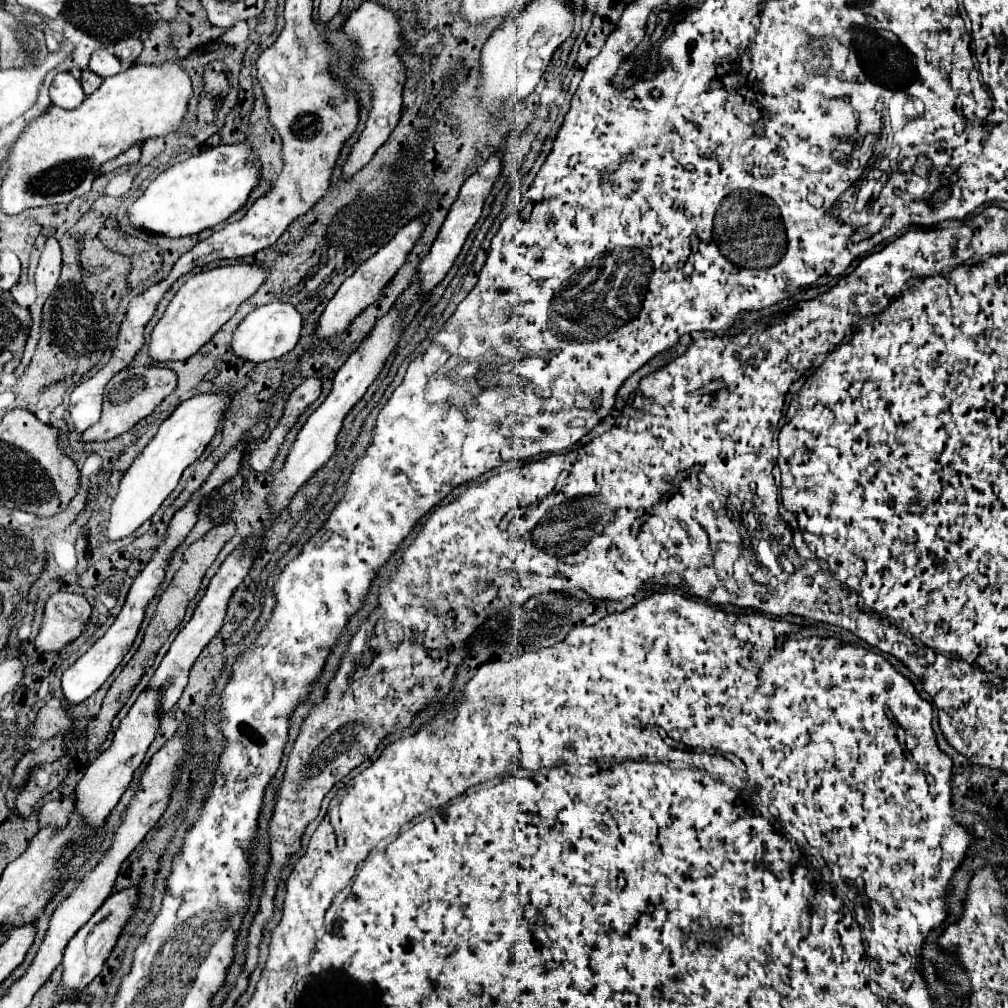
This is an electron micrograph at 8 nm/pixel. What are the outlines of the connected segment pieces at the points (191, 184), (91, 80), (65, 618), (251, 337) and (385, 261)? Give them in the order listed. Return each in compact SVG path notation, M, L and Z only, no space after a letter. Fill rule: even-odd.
M245 141L235 143L235 145L217 145L211 147L195 157L189 157L181 163L175 163L161 175L157 175L145 193L127 209L127 217L131 227L143 229L147 233L155 235L165 235L165 237L187 237L187 235L197 235L203 229L211 229L217 223L223 223L227 217L231 217L237 209L241 209L251 193L253 187L259 183L259 165L255 161L255 155L251 153L249 145Z
M85 69L83 71L83 75L81 75L81 85L83 85L83 91L85 91L85 95L91 95L93 91L97 91L99 89L99 85L101 85L101 77L99 75L95 75L93 71L89 71L89 69Z
M61 591L53 593L45 601L41 629L33 645L39 651L59 651L63 645L79 637L89 615L91 605L83 595Z
M269 303L269 305L257 307L247 317L243 317L243 321L233 331L231 349L237 357L251 361L251 363L279 359L285 353L293 351L293 347L297 345L299 327L303 327L303 321L301 321L301 315L297 313L297 309L293 309L293 305L289 305L289 303Z
M413 219L409 225L405 225L387 245L383 245L373 257L369 257L367 261L361 263L361 267L343 281L343 285L339 287L339 291L335 293L335 297L327 303L321 319L319 319L319 329L317 329L317 335L315 339L325 339L325 337L331 337L335 333L341 333L363 309L365 305L371 305L373 301L377 301L381 289L393 279L393 273L397 273L397 269L403 265L403 261L407 259L409 251L413 249L415 241L419 239L421 231L423 231L423 225L425 221L423 219Z

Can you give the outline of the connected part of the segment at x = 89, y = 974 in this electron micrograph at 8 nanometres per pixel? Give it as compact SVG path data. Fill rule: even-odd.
M137 889L119 891L119 893L111 895L111 897L107 897L105 903L95 911L95 915L77 931L77 935L65 947L63 961L61 961L63 975L61 975L61 983L59 985L65 991L65 995L59 997L53 1003L53 1007L57 1007L61 1001L67 1001L67 999L75 1001L79 991L83 991L89 985L89 981L93 981L99 975L105 959L109 957L109 953L111 953L121 929L123 929L123 925L129 921L129 917L133 915L135 907L137 907Z

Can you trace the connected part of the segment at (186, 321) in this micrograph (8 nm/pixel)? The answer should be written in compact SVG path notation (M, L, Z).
M227 265L193 275L171 299L163 317L157 321L149 347L149 357L157 363L187 361L195 355L237 311L237 307L249 299L265 281L265 265Z

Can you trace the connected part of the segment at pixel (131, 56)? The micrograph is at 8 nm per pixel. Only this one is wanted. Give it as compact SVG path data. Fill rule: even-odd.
M137 37L121 39L121 41L115 45L115 55L119 57L119 61L121 61L123 69L125 69L125 67L129 67L129 65L139 57L141 49L143 49L143 45L141 45L141 41L139 41Z

